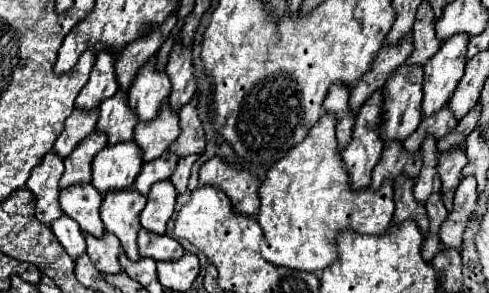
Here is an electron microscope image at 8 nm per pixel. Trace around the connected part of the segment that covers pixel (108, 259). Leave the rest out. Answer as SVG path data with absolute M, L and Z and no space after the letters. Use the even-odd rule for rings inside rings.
M106 232L102 238L84 234L86 244L88 244L88 256L92 258L94 266L102 274L120 274L122 266L118 262L118 256L122 252L122 246L118 244L118 238L110 232Z

